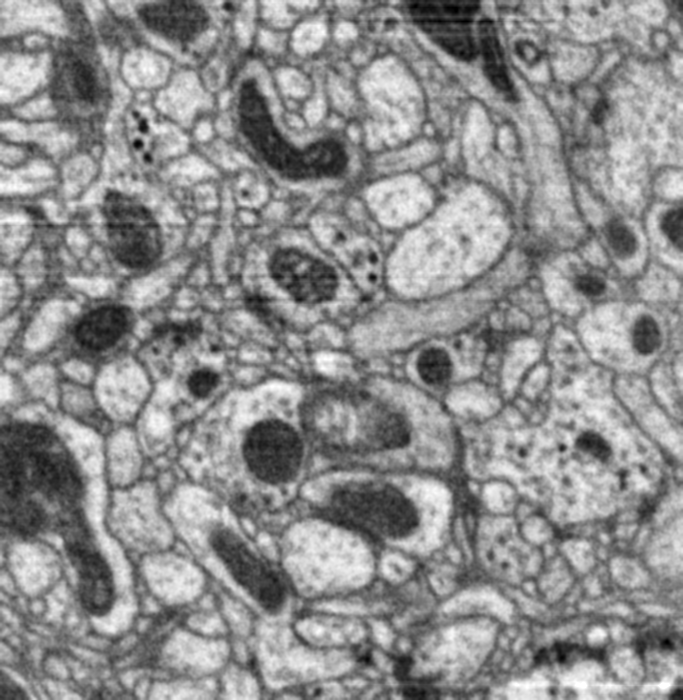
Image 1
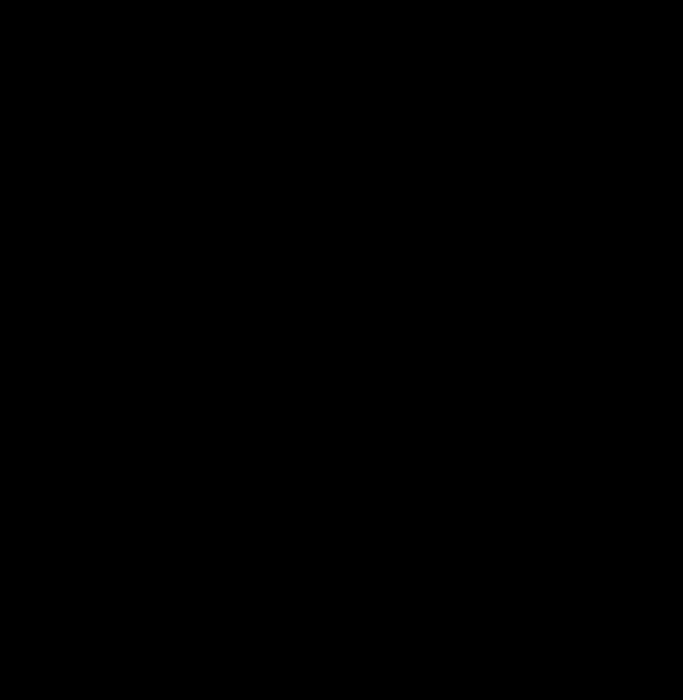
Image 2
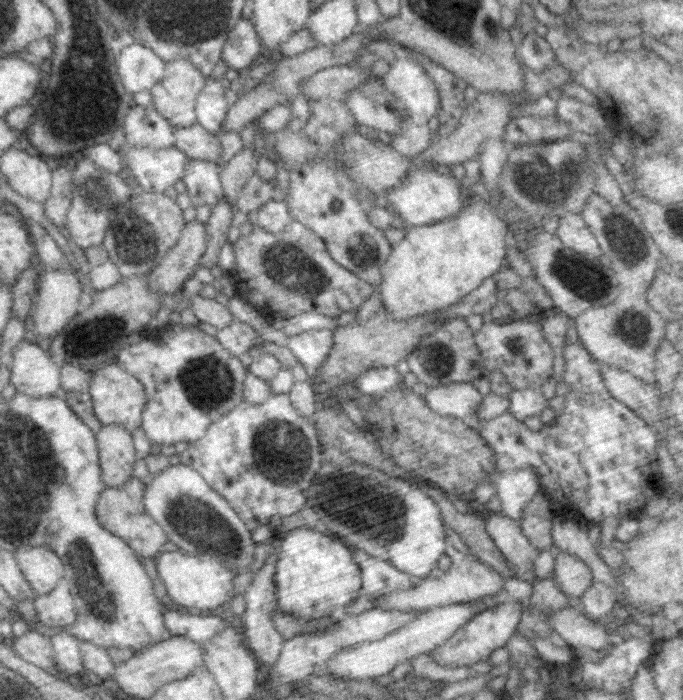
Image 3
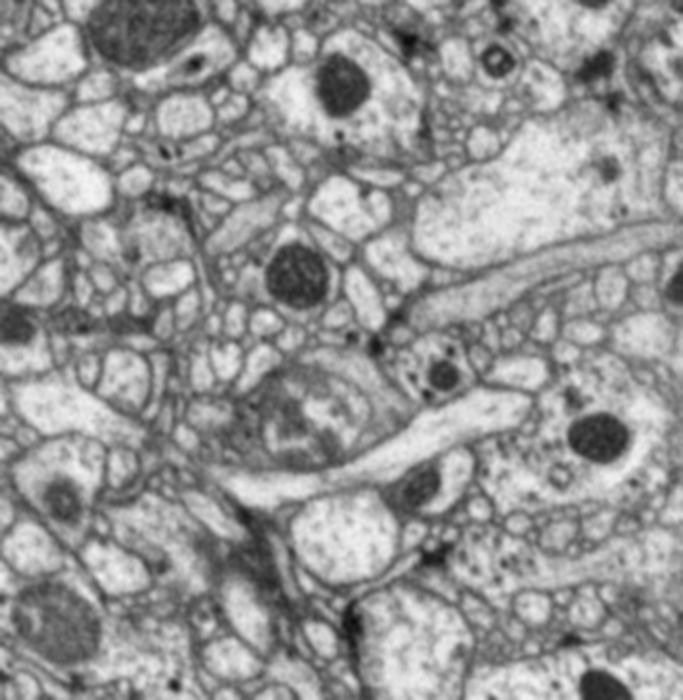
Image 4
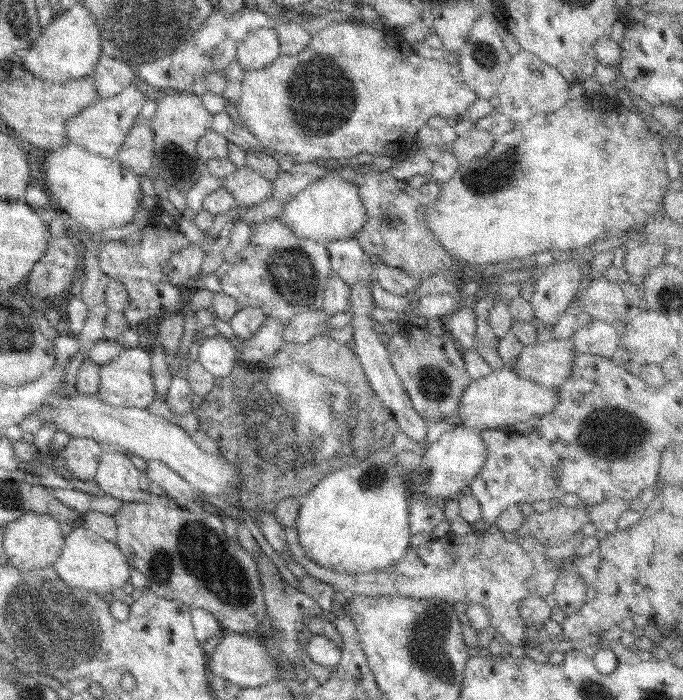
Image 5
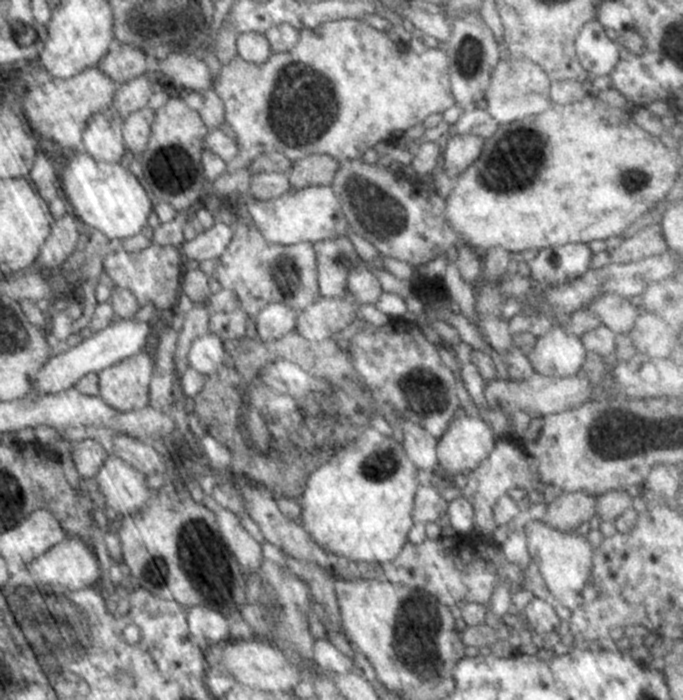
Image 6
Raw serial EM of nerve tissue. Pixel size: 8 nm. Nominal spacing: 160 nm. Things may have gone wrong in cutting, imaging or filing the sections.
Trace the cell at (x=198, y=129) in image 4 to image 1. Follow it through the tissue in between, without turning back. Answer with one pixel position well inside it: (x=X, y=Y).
(x=183, y=99)

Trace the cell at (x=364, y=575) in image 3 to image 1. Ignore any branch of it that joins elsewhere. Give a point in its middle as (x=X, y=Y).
(x=393, y=568)

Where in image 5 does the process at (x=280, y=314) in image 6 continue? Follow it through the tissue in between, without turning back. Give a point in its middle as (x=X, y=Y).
(x=259, y=347)

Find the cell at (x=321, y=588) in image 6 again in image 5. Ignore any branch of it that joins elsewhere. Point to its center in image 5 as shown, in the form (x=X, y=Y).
(x=351, y=691)

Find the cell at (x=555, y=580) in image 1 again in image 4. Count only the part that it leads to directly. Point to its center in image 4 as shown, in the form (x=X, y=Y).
(x=554, y=537)

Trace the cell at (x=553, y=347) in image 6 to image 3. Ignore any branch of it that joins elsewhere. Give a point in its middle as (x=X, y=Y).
(x=459, y=401)

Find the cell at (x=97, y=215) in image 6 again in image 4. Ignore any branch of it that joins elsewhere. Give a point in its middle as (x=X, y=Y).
(x=67, y=181)

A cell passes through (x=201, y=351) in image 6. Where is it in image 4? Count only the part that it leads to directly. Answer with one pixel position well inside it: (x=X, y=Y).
(x=226, y=357)

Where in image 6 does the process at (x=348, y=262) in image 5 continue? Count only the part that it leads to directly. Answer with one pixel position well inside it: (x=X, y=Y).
(x=362, y=283)

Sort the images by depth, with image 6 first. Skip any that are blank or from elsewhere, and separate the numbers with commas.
6, 5, 4, 1, 3

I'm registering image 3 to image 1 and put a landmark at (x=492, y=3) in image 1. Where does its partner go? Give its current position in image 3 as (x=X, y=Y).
(x=492, y=3)

